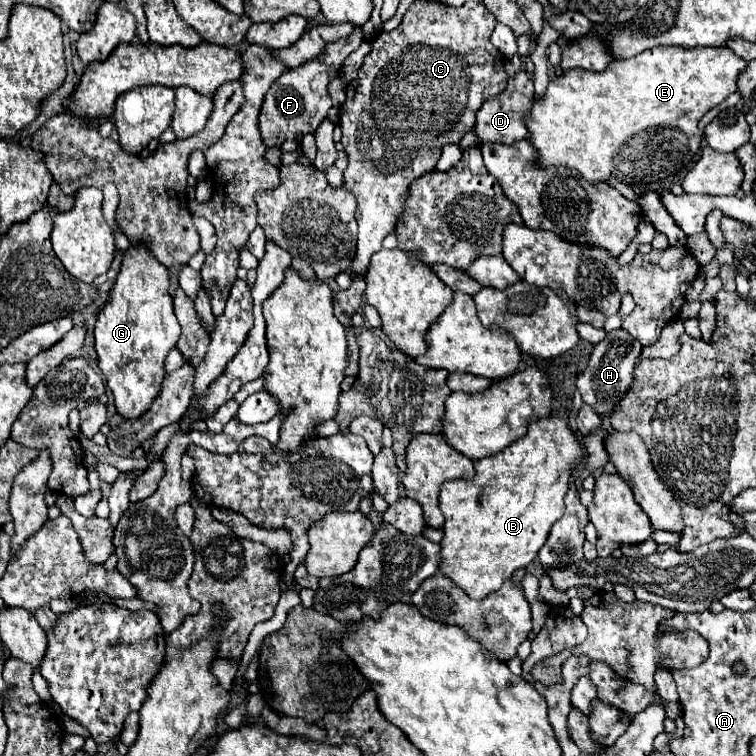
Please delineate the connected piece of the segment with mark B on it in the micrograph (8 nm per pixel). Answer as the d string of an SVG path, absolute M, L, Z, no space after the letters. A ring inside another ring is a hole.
M548 415L548 417L540 417L538 421L534 421L530 427L528 427L528 433L526 437L514 441L514 445L508 445L506 449L502 449L500 453L494 453L494 455L488 455L488 457L482 457L478 461L474 461L474 469L476 469L476 475L474 479L470 481L446 481L440 489L440 511L446 515L446 523L442 527L444 531L444 541L442 541L442 563L440 563L440 571L444 575L448 575L456 585L460 585L472 599L484 599L488 593L492 591L498 591L502 587L504 581L508 581L512 577L512 571L514 569L520 569L520 567L528 567L534 557L538 555L540 547L544 545L544 541L548 539L548 533L552 529L552 525L564 515L564 497L568 493L568 487L570 487L570 479L576 475L576 469L580 463L584 463L584 447L582 447L582 441L578 439L578 435L568 427L566 419L558 417L558 415Z

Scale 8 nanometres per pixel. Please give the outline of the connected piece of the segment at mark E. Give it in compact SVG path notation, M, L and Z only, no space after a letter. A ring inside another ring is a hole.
M658 47L658 49L648 49L644 53L638 53L636 57L630 57L626 61L612 61L608 65L608 69L596 73L596 71L586 71L586 69L570 69L564 71L562 77L556 77L548 83L546 93L540 99L532 101L532 109L530 113L524 117L524 125L530 133L530 143L536 149L536 159L534 165L536 167L568 167L568 169L576 169L586 181L590 183L606 183L610 177L620 179L624 185L648 185L648 183L656 183L662 181L674 173L678 173L682 167L686 167L698 153L700 149L700 141L702 135L698 131L698 121L710 111L714 109L718 103L722 103L728 95L732 95L736 91L736 79L738 73L742 73L742 69L746 67L746 61L742 61L738 55L732 53L732 49L722 47L722 49L708 49L708 47L694 47L694 49L684 49L684 47Z

